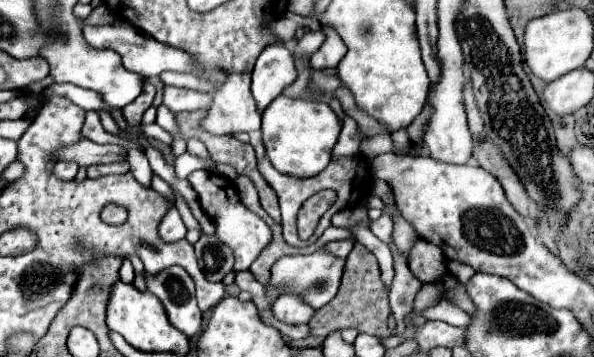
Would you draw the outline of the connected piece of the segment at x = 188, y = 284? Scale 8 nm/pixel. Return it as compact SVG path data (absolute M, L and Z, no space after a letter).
M130 257L130 263L136 273L146 277L148 291L162 301L170 323L186 333L188 339L196 339L202 333L202 311L196 305L192 277L178 265L148 275L138 257Z

